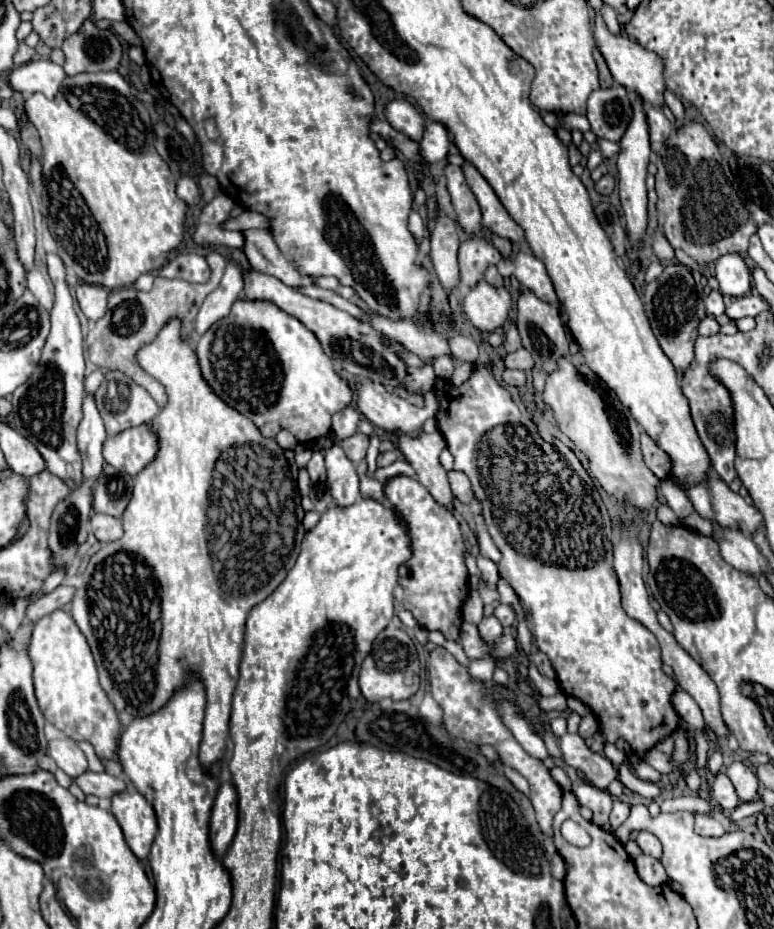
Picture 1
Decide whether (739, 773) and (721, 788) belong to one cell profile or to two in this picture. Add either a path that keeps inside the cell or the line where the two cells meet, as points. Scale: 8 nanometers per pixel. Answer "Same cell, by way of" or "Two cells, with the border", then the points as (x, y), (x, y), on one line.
Two cells, with the border (724, 771), (734, 784), (741, 802)

